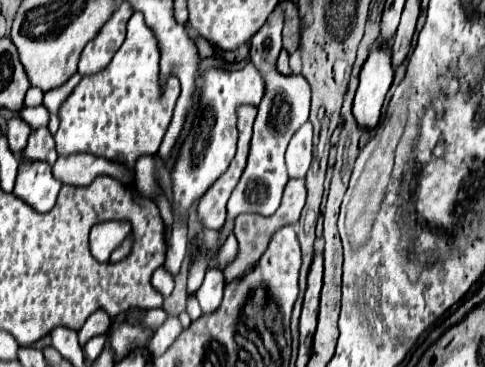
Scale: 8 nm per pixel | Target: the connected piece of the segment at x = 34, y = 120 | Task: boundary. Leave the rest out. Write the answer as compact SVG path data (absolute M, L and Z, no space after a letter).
M40 105L40 107L32 107L32 109L22 107L18 115L20 115L32 129L38 129L38 127L42 127L42 125L48 125L48 111L44 111L42 105Z

